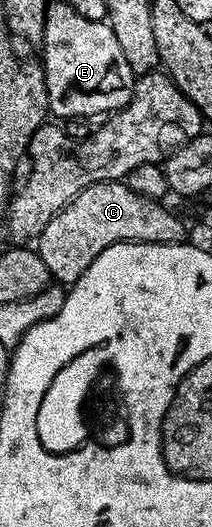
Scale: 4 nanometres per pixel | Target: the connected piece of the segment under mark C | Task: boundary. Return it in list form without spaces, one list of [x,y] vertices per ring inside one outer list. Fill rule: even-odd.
[[[123,180],[119,181],[99,181],[90,187],[86,187],[50,223],[46,223],[46,231],[38,239],[38,252],[42,263],[46,263],[48,270],[52,272],[52,281],[65,287],[75,286],[76,280],[114,243],[123,241],[145,241],[155,245],[179,245],[185,240],[184,221],[172,209],[164,206],[163,200],[138,195],[138,191],[130,191],[130,187]]]

